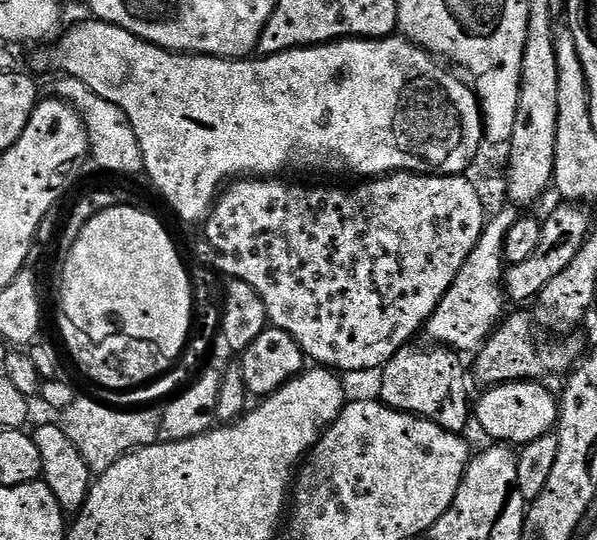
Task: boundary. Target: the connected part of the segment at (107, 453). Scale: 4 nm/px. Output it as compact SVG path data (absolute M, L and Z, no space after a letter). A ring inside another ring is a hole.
M78 395L71 402L71 406L65 408L59 426L65 431L67 438L75 442L75 450L83 454L83 462L87 462L90 473L100 474L111 470L111 466L115 466L115 462L119 462L119 458L126 456L128 452L136 452L139 448L158 443L161 436L161 412L153 408L141 408L138 412L120 412L119 409L108 408L107 405L100 404L89 396Z

